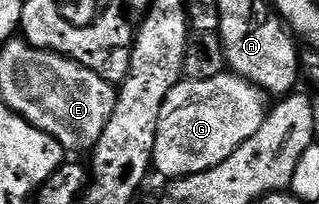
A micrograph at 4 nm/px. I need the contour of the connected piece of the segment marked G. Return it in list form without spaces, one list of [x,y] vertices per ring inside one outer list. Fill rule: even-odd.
[[[224,72],[203,81],[180,80],[161,108],[153,148],[154,169],[160,170],[167,180],[205,172],[229,160],[249,136],[257,136],[257,128],[267,121],[268,113],[268,95],[234,72]]]

